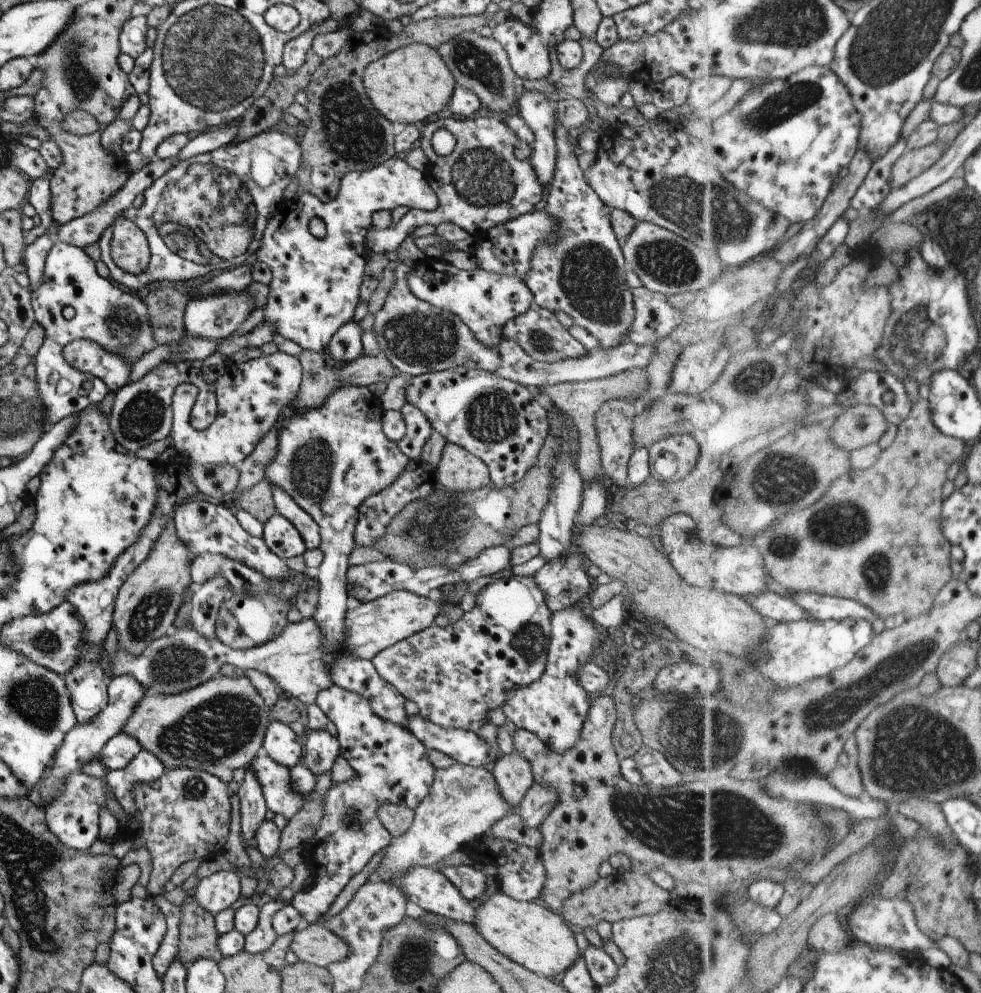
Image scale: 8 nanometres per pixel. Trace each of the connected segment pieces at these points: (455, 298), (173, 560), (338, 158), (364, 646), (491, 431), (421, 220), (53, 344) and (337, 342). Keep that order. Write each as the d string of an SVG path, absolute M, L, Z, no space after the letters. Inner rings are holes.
M441 259L418 262L406 276L410 292L428 304L456 314L486 348L494 348L502 340L502 330L508 320L525 314L532 305L532 292L514 276L498 276L482 268L464 271Z
M173 514L166 518L168 524L154 542L149 557L128 576L115 601L112 624L118 632L118 644L132 656L140 656L146 646L171 632L184 602L184 592L195 587L191 566L196 553L178 540Z
M484 13L475 17L432 18L432 20L412 21L403 30L394 34L381 22L378 30L354 30L353 17L338 22L337 30L347 30L348 39L336 56L328 58L320 72L310 78L305 93L308 96L310 119L308 129L298 136L302 148L302 162L298 170L298 190L296 197L304 192L314 194L328 202L338 196L338 186L342 178L354 170L369 170L399 156L395 150L397 125L388 122L366 96L362 82L364 68L382 56L418 43L438 49L465 31L478 31L486 25Z
M444 587L427 598L406 590L394 590L381 598L362 603L354 610L347 610L346 630L348 632L346 636L348 636L348 642L346 642L346 650L350 650L352 656L372 661L372 658L382 650L433 626L440 610L451 608L448 594L450 592Z
M451 367L416 377L406 375L404 378L406 379L405 402L416 406L426 416L432 429L440 432L447 443L462 446L471 454L478 456L488 466L491 485L496 488L508 488L521 480L536 464L550 427L546 410L535 398L533 389L484 370L465 367Z
M488 116L464 118L464 120L444 118L423 126L418 145L426 154L429 166L422 174L427 185L436 194L437 208L432 211L414 208L397 224L372 228L366 236L365 248L374 254L386 255L400 248L416 228L424 225L438 227L441 222L453 222L471 236L475 231L486 232L494 225L490 220L490 210L494 205L506 208L504 220L514 220L522 214L533 212L544 197L544 186L538 182L536 170L532 168L530 162L522 162L514 156L518 140L504 121ZM438 128L448 130L456 138L456 148L448 156L438 156L430 146L430 136Z
M58 240L46 257L42 284L32 291L35 322L45 332L44 342L33 357L37 394L45 404L42 427L100 404L106 394L103 380L68 364L63 355L67 344L76 339L92 339L112 352L120 353L133 365L158 346L144 301L132 296L133 292L123 292L110 279L100 277L94 263L83 248Z
M352 319L340 328L335 336L332 336L325 351L336 362L350 363L362 355L363 345L361 342L362 328L360 323Z

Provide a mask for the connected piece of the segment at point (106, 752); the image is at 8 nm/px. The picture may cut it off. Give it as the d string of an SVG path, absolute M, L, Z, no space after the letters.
M116 734L108 743L102 748L100 762L104 764L107 771L120 770L125 768L136 754L140 753L142 746L128 734Z

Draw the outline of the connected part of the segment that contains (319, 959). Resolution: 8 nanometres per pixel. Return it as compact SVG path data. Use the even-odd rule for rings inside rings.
M315 923L292 934L289 950L302 962L328 968L350 954L348 944L324 924Z

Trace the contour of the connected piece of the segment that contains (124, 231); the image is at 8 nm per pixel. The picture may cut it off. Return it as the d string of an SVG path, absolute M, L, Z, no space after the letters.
M122 213L111 224L111 257L118 268L139 275L146 272L151 257L149 242L142 229Z

